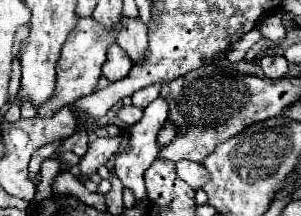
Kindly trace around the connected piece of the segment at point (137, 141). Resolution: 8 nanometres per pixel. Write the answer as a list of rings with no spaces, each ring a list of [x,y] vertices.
[[[158,97],[144,109],[144,117],[130,129],[130,149],[120,153],[116,159],[114,171],[120,177],[122,185],[134,191],[136,199],[146,197],[144,171],[154,163],[158,155],[156,135],[166,119],[168,101],[166,97]]]

